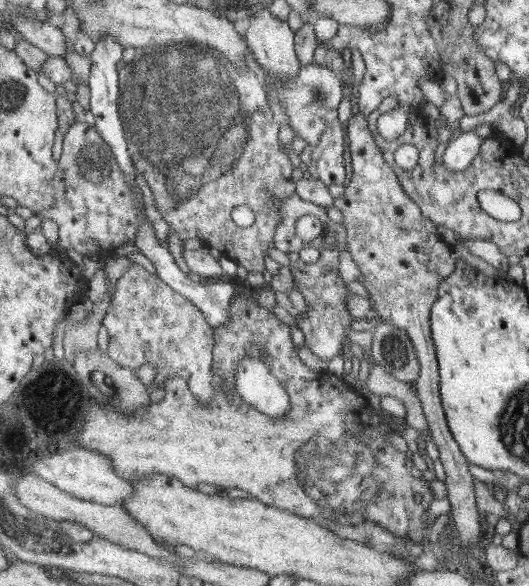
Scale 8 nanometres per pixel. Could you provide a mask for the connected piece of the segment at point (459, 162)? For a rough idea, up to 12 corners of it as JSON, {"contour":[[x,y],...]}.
{"contour":[[460,133],[442,152],[443,168],[454,173],[472,163],[482,140]]}

